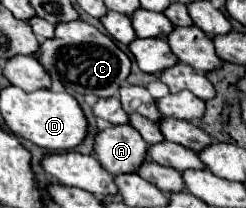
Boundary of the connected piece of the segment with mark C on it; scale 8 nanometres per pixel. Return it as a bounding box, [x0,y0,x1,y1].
[37,20,131,98]

